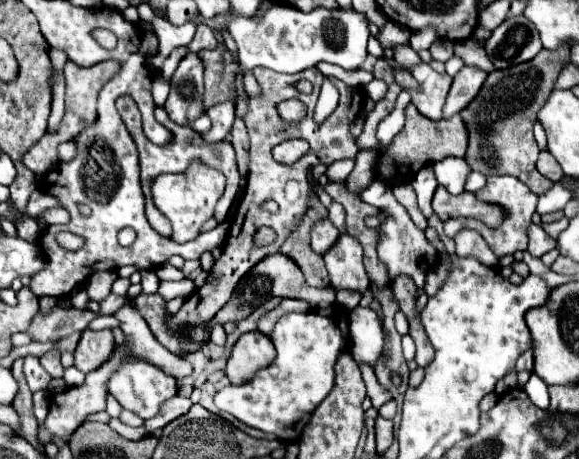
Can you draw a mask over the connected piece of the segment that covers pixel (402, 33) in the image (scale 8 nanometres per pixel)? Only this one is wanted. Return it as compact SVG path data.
M388 21L386 27L384 27L384 31L380 33L378 41L380 41L380 45L386 49L386 47L394 47L394 45L398 45L398 43L406 43L408 37L410 37L410 31L408 31L406 27L402 27L400 23Z

